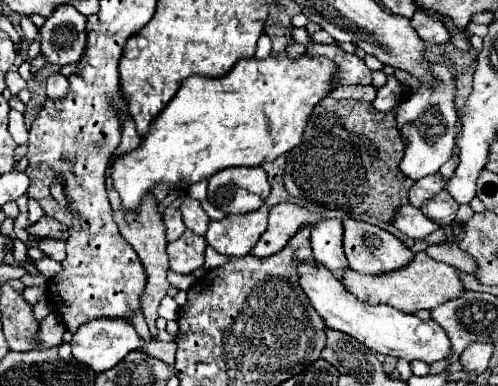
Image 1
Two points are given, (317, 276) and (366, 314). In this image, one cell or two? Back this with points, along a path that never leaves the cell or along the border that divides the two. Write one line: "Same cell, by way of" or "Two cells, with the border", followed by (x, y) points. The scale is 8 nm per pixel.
Same cell, by way of (339, 298)

